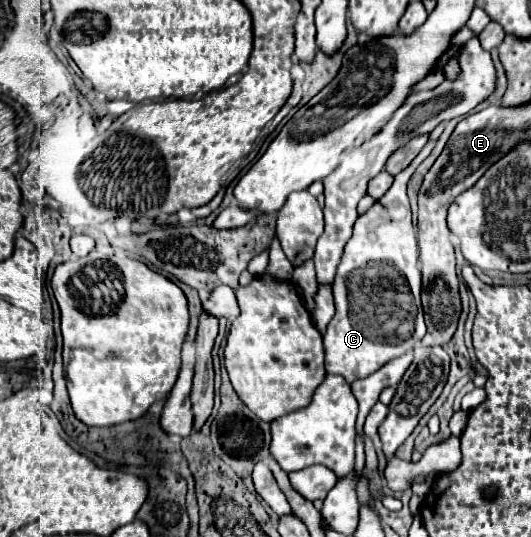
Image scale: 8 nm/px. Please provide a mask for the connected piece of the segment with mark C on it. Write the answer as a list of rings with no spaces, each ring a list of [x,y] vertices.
[[[428,141],[416,159],[394,177],[388,193],[356,219],[354,233],[344,247],[332,285],[336,315],[324,335],[324,355],[326,373],[338,373],[348,383],[372,375],[390,359],[410,351],[426,335],[420,303],[422,273],[418,269],[418,241],[406,183],[434,145],[436,141]]]

